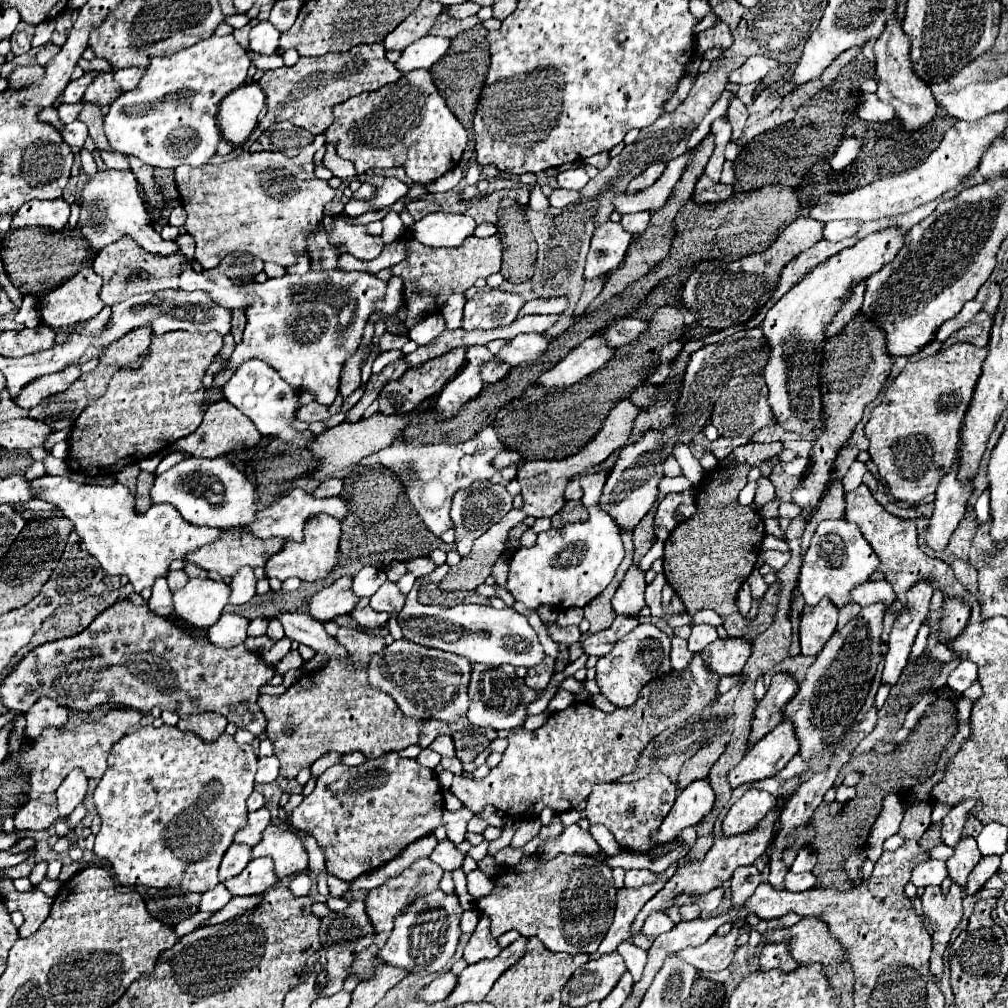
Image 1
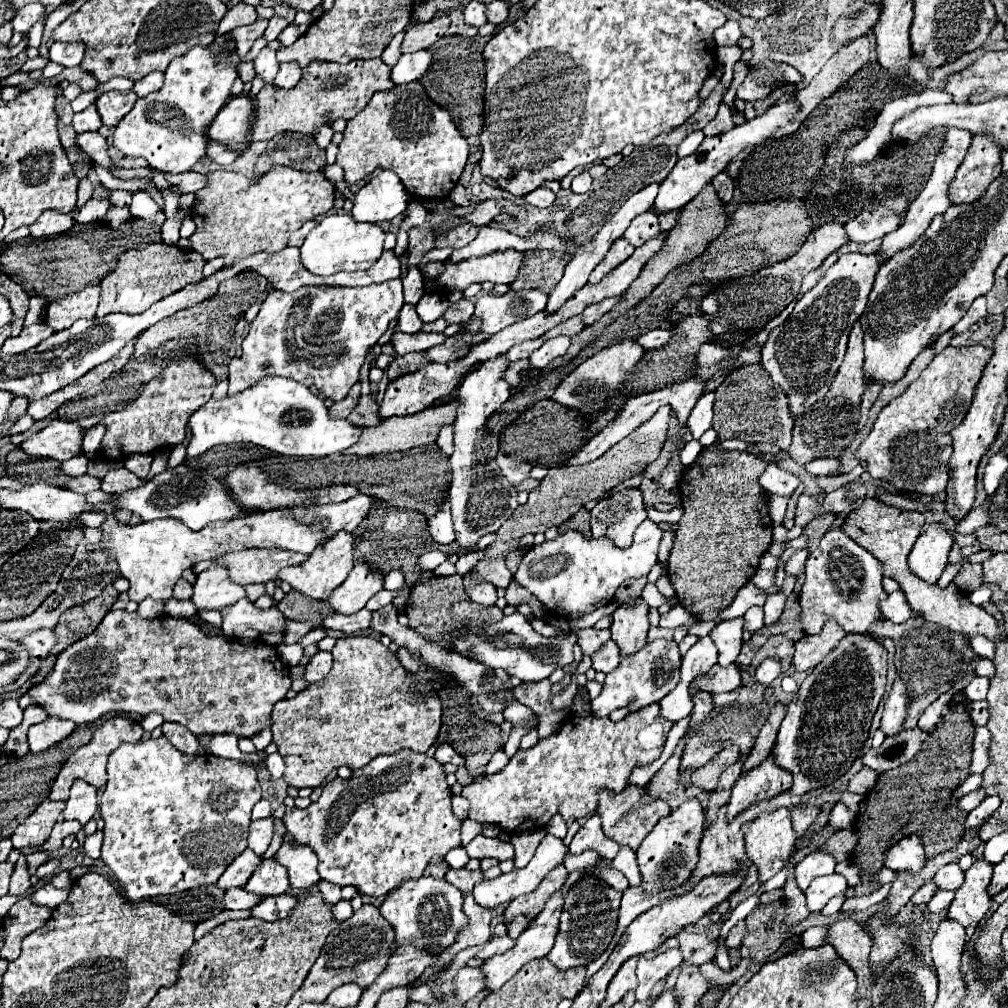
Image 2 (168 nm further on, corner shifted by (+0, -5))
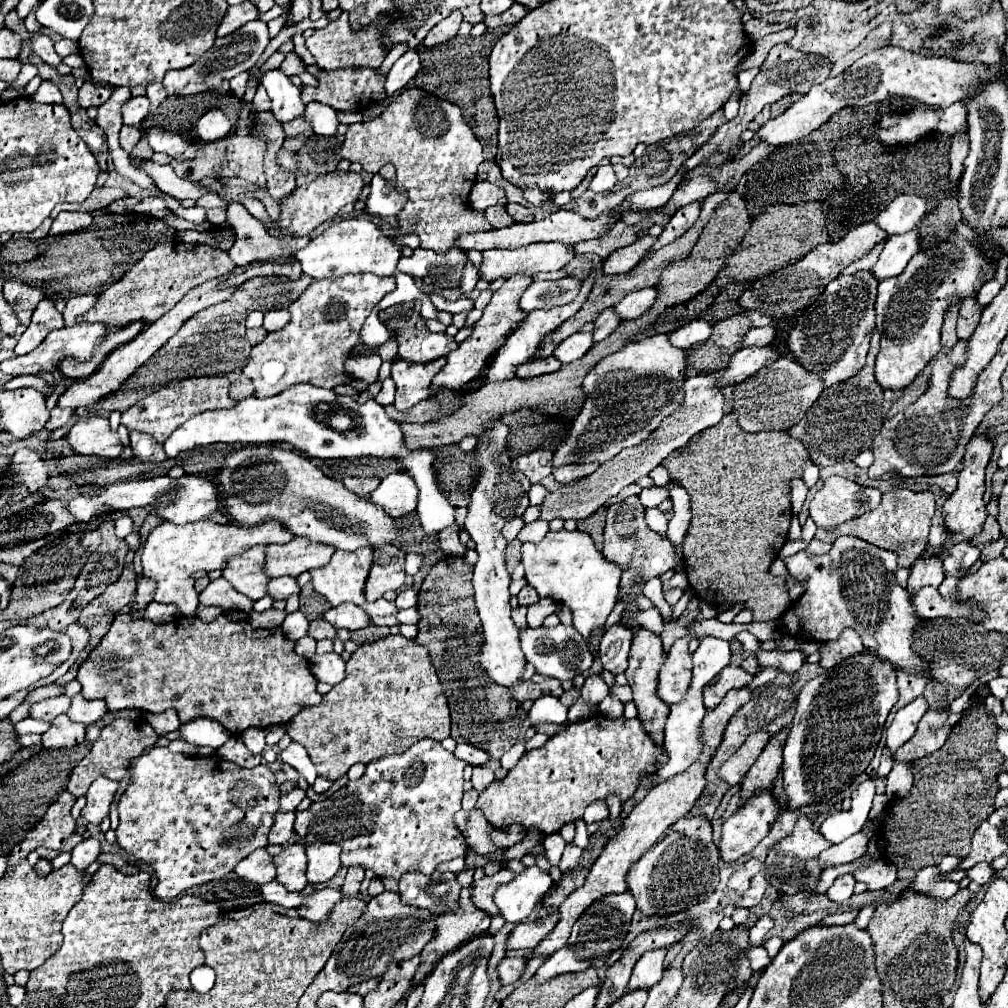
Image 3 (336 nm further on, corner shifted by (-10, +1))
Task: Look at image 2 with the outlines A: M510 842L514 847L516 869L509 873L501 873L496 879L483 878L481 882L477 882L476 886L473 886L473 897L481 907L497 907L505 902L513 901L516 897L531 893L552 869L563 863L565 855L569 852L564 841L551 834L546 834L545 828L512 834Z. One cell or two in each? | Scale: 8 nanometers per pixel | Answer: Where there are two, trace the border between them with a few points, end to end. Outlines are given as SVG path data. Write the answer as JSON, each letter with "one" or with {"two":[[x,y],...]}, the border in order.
{"A":{"two":[[545,833],[528,863],[516,869]]}}

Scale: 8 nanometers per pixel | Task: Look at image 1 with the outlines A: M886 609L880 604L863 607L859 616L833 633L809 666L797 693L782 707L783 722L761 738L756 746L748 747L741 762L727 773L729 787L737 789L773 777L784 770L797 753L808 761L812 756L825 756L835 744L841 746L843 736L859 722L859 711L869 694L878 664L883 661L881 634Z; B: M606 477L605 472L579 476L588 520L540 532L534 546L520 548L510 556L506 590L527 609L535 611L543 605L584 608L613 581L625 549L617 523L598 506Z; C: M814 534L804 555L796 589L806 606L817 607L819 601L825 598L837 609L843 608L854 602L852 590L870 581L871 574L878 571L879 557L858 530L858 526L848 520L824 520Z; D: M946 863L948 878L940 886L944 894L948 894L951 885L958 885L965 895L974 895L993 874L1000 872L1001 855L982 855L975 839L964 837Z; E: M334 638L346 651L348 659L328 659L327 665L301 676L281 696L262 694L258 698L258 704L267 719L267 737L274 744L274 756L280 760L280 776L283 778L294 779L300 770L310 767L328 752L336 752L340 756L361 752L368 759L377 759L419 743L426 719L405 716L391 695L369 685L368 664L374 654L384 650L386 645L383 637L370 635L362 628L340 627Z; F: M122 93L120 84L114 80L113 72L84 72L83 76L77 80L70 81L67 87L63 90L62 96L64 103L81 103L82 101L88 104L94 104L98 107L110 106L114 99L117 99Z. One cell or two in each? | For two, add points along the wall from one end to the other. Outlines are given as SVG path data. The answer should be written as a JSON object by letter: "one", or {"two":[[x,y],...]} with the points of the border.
{"A":{"two":[[784,719],[792,727],[798,752]]},"B":"one","C":"one","D":{"two":[[982,855],[967,877],[967,884],[964,890]]},"E":"one","F":{"two":[[99,72],[86,87],[82,97],[83,100]]}}

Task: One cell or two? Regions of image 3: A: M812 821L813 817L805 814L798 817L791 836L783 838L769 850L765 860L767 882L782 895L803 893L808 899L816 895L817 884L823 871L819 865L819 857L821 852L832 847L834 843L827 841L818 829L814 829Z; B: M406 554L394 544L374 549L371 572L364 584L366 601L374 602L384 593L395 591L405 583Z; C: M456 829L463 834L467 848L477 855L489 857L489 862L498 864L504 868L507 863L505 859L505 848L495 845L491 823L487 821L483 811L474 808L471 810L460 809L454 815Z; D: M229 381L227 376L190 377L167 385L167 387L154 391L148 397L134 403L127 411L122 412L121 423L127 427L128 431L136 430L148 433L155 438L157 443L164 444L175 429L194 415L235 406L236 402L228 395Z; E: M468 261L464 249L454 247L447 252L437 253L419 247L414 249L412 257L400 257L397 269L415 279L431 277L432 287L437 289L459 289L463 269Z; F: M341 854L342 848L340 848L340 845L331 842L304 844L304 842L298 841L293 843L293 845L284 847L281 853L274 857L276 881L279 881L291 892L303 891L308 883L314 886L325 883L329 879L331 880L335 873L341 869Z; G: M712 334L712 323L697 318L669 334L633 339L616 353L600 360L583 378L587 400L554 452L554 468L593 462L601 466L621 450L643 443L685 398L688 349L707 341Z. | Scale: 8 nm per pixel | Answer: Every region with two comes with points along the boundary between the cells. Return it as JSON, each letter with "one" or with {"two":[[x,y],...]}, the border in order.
{"A":"one","B":"one","C":"one","D":"one","E":"one","F":{"two":[[306,844],[307,866],[305,876],[309,882]]},"G":{"two":[[668,334],[668,339],[672,344],[687,350]]}}

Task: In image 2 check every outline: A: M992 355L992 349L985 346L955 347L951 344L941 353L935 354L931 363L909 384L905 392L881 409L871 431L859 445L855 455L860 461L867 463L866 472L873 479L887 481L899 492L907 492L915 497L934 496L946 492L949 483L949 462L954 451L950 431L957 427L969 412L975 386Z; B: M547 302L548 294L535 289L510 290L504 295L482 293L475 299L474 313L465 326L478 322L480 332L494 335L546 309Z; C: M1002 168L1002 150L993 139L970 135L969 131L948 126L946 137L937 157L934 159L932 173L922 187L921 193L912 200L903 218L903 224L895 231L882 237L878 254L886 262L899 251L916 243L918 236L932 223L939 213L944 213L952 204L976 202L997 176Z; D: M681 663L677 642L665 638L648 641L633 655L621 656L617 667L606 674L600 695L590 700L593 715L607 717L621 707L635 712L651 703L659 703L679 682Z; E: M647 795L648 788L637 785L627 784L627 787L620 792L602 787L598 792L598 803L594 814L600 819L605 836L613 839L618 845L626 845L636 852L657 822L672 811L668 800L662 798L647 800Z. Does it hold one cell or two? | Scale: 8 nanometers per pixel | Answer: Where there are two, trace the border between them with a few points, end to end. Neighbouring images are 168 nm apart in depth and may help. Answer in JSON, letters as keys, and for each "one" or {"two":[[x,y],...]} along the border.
{"A":"one","B":"one","C":{"two":[[973,135],[948,186],[948,196],[952,203]]},"D":"one","E":"one"}

